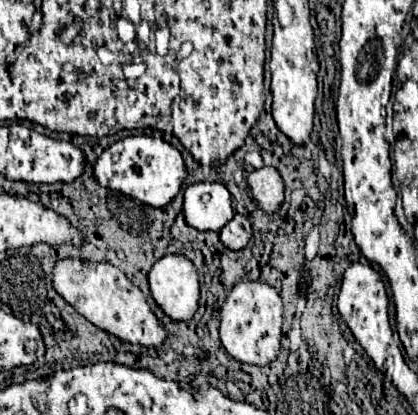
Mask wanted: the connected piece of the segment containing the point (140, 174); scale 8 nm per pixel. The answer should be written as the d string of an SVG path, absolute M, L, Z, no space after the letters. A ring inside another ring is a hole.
M127 136L113 146L109 146L95 164L95 176L101 186L119 190L143 204L161 208L169 204L181 190L187 178L187 168L181 152L155 136Z

